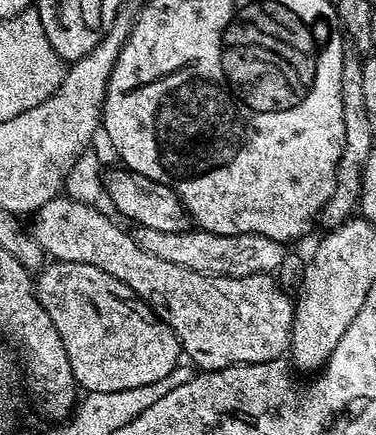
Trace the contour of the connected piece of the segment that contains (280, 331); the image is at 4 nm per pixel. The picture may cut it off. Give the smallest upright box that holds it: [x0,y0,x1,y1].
[31,195,295,371]

